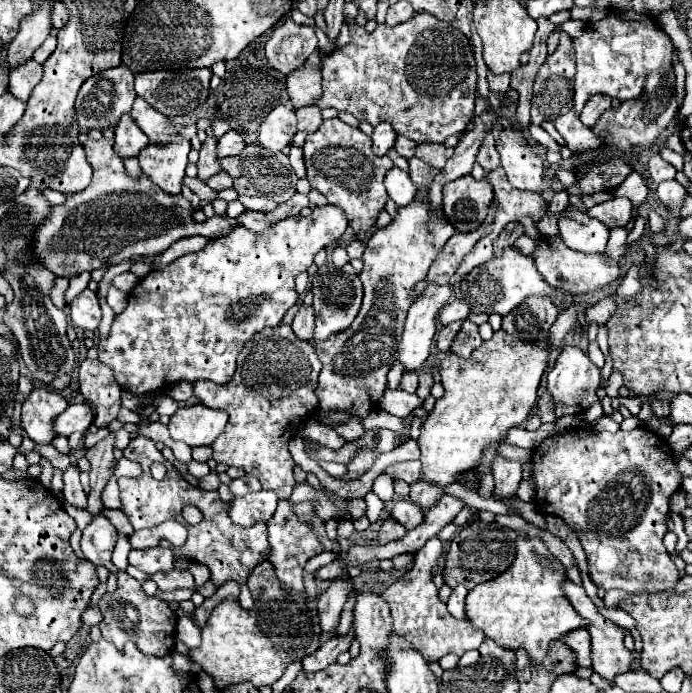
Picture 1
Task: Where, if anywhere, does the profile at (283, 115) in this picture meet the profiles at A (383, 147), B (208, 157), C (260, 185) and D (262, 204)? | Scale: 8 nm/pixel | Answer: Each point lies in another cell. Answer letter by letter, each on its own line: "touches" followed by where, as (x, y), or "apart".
A: apart
B: apart
C: touches (269, 149)
D: apart

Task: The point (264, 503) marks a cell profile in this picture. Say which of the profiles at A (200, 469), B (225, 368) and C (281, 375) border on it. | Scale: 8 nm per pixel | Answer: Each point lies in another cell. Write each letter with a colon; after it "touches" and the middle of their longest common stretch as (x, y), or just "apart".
A: apart
B: apart
C: touches (272, 491)

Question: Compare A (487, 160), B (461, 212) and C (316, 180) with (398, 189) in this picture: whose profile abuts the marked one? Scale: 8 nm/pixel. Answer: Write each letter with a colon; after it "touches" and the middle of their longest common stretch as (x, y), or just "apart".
A: apart
B: apart
C: touches (384, 184)

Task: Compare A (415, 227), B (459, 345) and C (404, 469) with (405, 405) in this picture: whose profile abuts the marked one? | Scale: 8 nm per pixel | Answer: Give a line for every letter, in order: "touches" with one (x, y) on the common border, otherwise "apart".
A: touches (380, 398)
B: apart
C: apart

